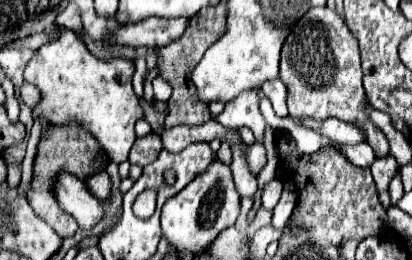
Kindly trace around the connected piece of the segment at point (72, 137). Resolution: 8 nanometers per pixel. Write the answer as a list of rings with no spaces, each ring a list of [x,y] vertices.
[[[52,125],[50,131],[46,131],[46,135],[42,137],[42,141],[38,145],[38,155],[34,161],[34,179],[32,179],[28,201],[30,201],[32,209],[36,211],[36,215],[42,217],[60,237],[70,237],[78,229],[78,224],[70,213],[66,213],[64,209],[58,207],[58,203],[52,199],[50,189],[54,183],[54,177],[60,169],[70,171],[80,179],[92,175],[94,173],[92,163],[96,157],[96,149],[100,149],[100,145],[86,129],[80,129],[80,125]]]

